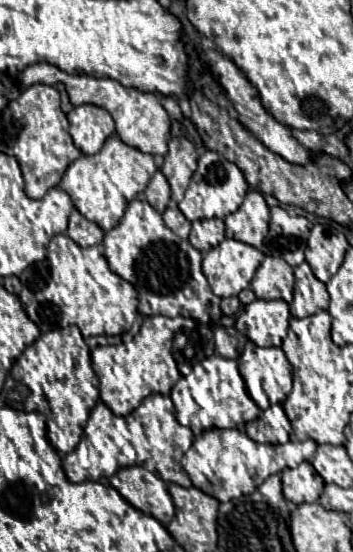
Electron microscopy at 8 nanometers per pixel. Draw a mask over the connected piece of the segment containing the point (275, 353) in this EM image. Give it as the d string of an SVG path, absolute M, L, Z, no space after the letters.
M247 341L237 360L247 393L256 405L264 411L271 405L283 403L292 390L292 368L280 347L261 348Z

